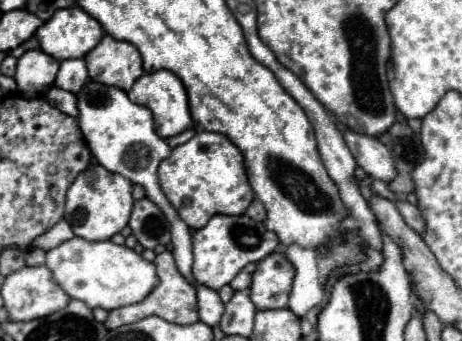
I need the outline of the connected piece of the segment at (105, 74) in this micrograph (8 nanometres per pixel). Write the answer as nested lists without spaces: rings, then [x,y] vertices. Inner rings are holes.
[[[106,35],[86,57],[88,73],[94,81],[130,91],[134,81],[144,75],[142,57],[128,41]]]

